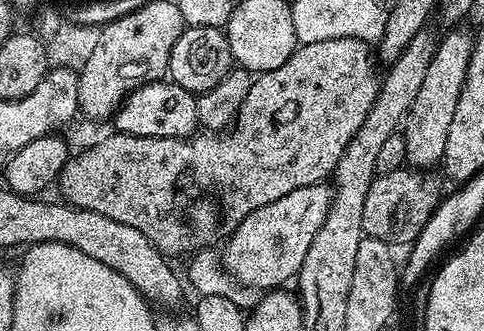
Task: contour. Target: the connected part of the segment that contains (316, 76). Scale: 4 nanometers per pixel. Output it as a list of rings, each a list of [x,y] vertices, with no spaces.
[[[348,37],[300,44],[293,51],[293,55],[289,55],[289,59],[285,59],[285,63],[277,67],[277,71],[260,73],[252,80],[249,95],[245,95],[245,103],[241,103],[239,113],[235,116],[229,131],[199,131],[190,137],[138,137],[132,133],[112,132],[112,137],[107,137],[104,141],[81,150],[76,157],[75,154],[68,156],[65,167],[59,172],[57,182],[57,189],[63,192],[62,200],[79,209],[97,211],[97,215],[117,219],[117,223],[125,223],[125,227],[137,227],[137,231],[141,231],[141,235],[145,235],[145,239],[149,239],[149,243],[153,243],[153,247],[160,249],[168,258],[175,259],[178,253],[194,255],[203,250],[210,250],[226,242],[231,232],[241,223],[241,219],[245,219],[245,215],[253,215],[253,211],[269,203],[277,203],[281,195],[289,195],[289,191],[297,191],[297,187],[309,187],[326,182],[334,174],[337,159],[341,159],[345,147],[349,147],[353,135],[357,135],[361,123],[365,123],[365,115],[369,115],[379,95],[381,77],[380,74],[375,74],[377,61],[372,50],[370,53],[367,49],[370,49],[368,42]]]

